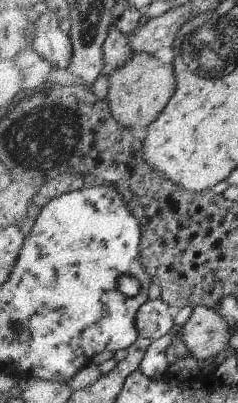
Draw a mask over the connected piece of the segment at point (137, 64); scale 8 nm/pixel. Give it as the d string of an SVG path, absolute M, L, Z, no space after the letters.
M153 54L135 56L124 67L117 69L110 78L111 87L107 99L120 126L148 128L161 118L177 92L178 78L172 64L162 64Z

